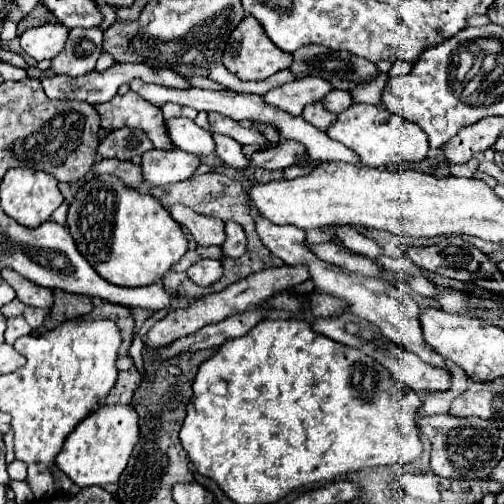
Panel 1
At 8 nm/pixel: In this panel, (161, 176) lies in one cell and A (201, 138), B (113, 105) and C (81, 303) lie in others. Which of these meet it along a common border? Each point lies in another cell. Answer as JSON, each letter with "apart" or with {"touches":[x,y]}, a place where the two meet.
{"A":{"touches":[190,153]},"B":{"touches":[164,149]},"C":"apart"}

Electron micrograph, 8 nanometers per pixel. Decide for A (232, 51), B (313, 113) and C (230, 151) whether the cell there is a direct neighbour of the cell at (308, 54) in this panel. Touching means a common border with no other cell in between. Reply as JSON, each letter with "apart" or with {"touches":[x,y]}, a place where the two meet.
{"A":{"touches":[291,60]},"B":"apart","C":"apart"}

